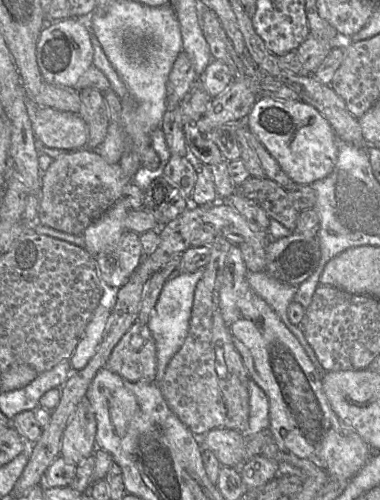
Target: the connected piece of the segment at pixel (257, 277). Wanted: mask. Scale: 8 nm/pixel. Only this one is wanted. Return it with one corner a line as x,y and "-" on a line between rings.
248,271
247,281
253,291
272,307
286,327
299,340
317,370
323,375
324,370
319,363
315,352
308,344
302,329
300,326
292,324
288,318
287,309
289,304
294,301
294,296
298,287
280,283
264,271

